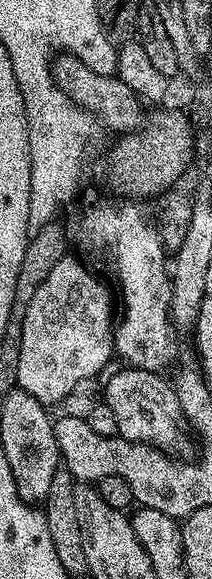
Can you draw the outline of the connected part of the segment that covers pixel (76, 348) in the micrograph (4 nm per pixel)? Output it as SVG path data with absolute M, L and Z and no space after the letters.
M64 257L56 261L52 273L44 277L44 285L36 289L32 305L24 317L24 337L20 341L20 365L18 387L27 391L36 401L51 405L57 399L66 399L85 379L98 375L112 359L116 303L110 300L110 291L78 259Z

